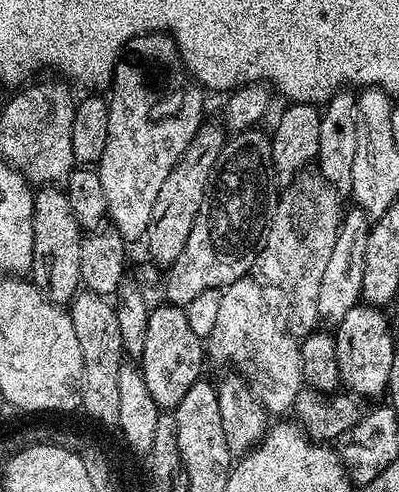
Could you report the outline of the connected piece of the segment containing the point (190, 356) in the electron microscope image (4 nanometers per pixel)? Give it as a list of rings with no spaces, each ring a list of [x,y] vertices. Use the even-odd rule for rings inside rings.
[[[161,304],[154,306],[148,316],[148,336],[144,340],[144,352],[140,359],[140,369],[144,376],[144,384],[148,384],[148,393],[152,400],[156,400],[159,411],[172,412],[184,400],[184,395],[192,384],[196,384],[202,377],[202,354],[204,358],[204,342],[192,332],[192,327],[188,324],[188,316],[185,309],[180,306]]]

